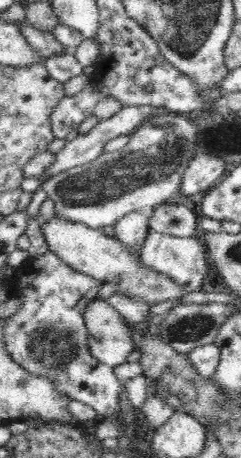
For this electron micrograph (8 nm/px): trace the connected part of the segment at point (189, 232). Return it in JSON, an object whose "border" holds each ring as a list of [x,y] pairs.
{"border":[[[161,204],[154,208],[150,217],[150,228],[173,237],[197,237],[200,219],[192,209],[184,205]]]}

